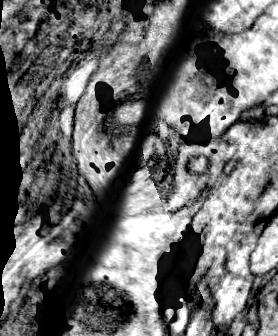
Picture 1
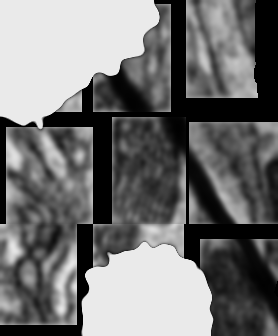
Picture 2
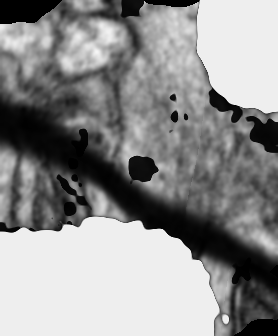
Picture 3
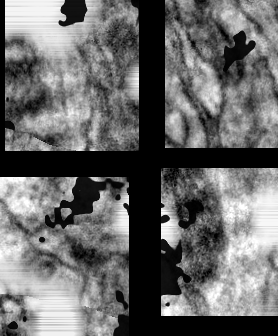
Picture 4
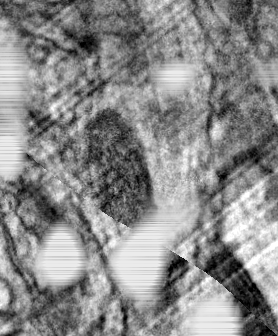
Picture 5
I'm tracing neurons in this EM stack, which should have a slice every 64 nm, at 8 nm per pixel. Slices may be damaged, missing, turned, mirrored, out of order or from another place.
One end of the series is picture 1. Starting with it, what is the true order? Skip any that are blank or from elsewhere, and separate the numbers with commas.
1, 4, 5, 3, 2

